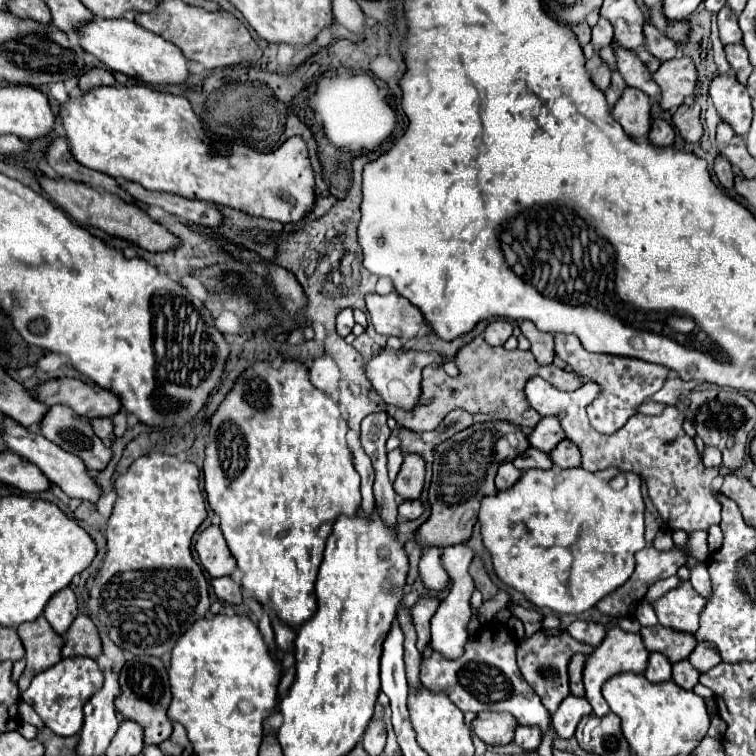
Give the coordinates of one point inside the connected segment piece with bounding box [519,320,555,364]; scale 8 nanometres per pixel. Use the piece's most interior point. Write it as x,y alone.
542,346

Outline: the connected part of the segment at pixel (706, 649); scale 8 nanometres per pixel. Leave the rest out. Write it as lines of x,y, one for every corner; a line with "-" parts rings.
703,642
695,646
695,650
689,654
687,660
689,660
691,666
695,666
695,670
701,672
701,674
707,672
707,670
711,670
715,664
721,662
719,652
717,652
711,644
703,644

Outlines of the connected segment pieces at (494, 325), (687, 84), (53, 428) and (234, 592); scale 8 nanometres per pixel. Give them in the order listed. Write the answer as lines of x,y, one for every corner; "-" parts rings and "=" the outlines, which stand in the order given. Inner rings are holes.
497,318
497,320
487,324
487,328
483,332
483,340
491,346
501,346
511,336
511,332
513,332
511,322
505,320
505,318
=
679,56
663,62
661,68
653,74
653,80
661,88
661,108
675,110
687,96
695,92
697,70
689,56
=
51,406
39,422
39,432
59,448
79,456
91,476
101,472
111,460
111,450
93,434
89,420
77,416
69,406
=
229,576
213,578
211,586
213,586
213,590
215,590
215,594
221,602
231,602
231,604
241,604
243,602
241,586
233,578
229,578

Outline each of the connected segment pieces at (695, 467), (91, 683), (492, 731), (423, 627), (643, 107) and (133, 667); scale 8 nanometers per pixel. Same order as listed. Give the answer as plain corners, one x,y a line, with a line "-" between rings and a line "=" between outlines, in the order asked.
535,376
527,380
525,398
541,416
553,416
559,420
565,438
575,442
581,450
581,468
595,472
615,466
619,470
629,470
643,476
649,500
657,508
659,516
665,518
671,530
683,530
691,534
695,530
707,530
709,526
719,524
721,504
709,492
711,480
717,476
717,470
705,468
701,464
693,438
683,432
685,418
681,416
681,412
675,406
667,406
661,416
635,414
615,434
599,434
589,426
585,412
587,404
597,396
597,390
599,386
595,382
585,382
579,390
565,392
=
75,656
75,658
63,658
55,666
35,674
29,688
21,694
23,700
29,700
29,704
35,708
35,712
41,716
43,724
51,728
59,736
75,736
83,726
83,706
85,702
103,688
103,672
99,670
97,662
91,658
=
481,712
471,722
473,732
487,744
509,744
513,740
517,722
511,714
499,714
499,712
=
431,594
417,598
417,602
411,608
413,624
417,630
417,650
423,652
425,646
429,644
429,620
435,614
435,608
439,606
439,600
=
625,88
619,102
613,108
613,118
623,126
629,138
637,140
649,134
651,130
651,104
647,94
635,88
=
143,656
129,660
119,672
121,694
115,698
115,708
125,720
135,720
145,730
145,744
161,744
171,736
171,722
167,718
167,708
171,702
167,668
159,658

